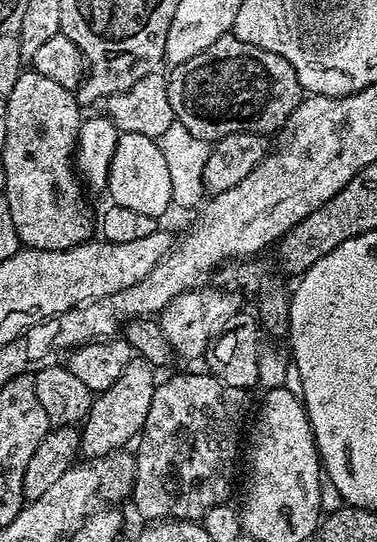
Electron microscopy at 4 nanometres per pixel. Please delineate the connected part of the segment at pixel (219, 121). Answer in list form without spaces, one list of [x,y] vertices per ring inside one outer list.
[[[231,33],[171,70],[172,75],[167,76],[170,109],[174,109],[176,122],[186,125],[199,139],[215,141],[243,131],[263,136],[268,131],[279,132],[302,98],[298,73],[286,57],[250,45]]]

